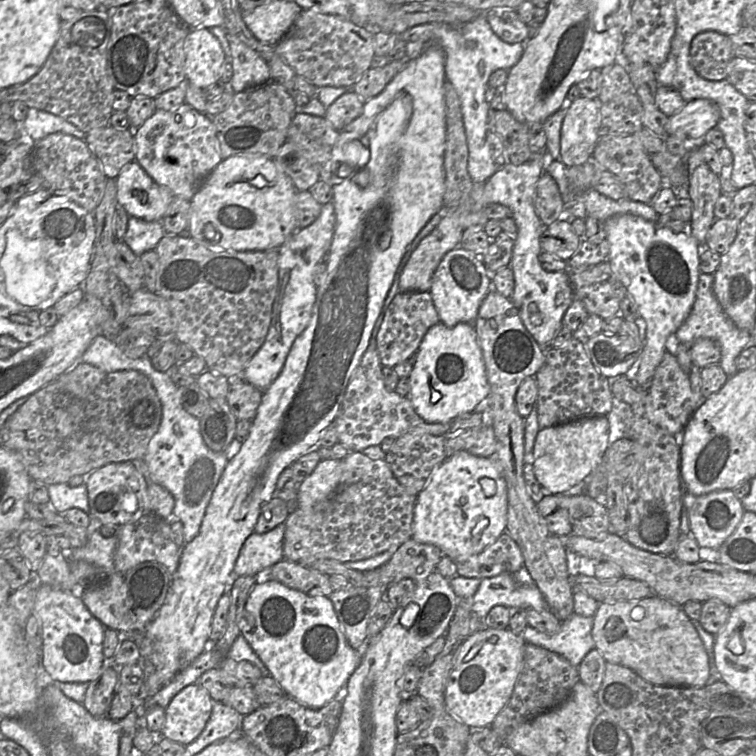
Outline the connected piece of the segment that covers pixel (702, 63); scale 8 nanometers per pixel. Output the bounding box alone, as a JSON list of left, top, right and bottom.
[689,30,735,81]

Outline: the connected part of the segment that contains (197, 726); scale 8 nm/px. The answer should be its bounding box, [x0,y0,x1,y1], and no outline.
[161,683,214,746]

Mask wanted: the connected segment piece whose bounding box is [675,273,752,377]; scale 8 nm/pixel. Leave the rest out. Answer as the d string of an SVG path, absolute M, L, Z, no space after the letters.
M701 273L698 280L696 297L691 312L675 335L680 343L692 345L696 340L709 338L718 343L721 350L720 366L728 375L737 373L736 359L752 341L750 331L739 328L724 312L713 292L713 274Z

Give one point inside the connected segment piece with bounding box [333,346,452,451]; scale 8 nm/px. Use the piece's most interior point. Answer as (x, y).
(369, 413)

